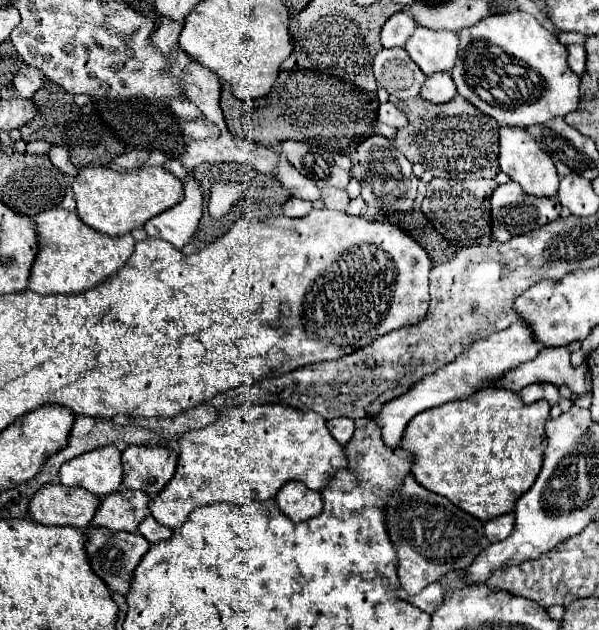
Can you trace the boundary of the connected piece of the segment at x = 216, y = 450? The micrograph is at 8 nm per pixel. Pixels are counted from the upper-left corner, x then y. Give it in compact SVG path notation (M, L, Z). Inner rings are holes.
M240 405L226 409L216 423L184 433L178 443L180 457L176 475L162 489L162 493L150 501L150 515L170 529L178 529L180 525L184 525L188 521L188 515L198 507L218 501L232 505L246 505L256 499L268 501L276 497L286 481L300 481L306 483L308 489L320 491L328 485L332 473L348 469L344 447L330 435L324 417L316 415L316 411L300 411L284 405Z

